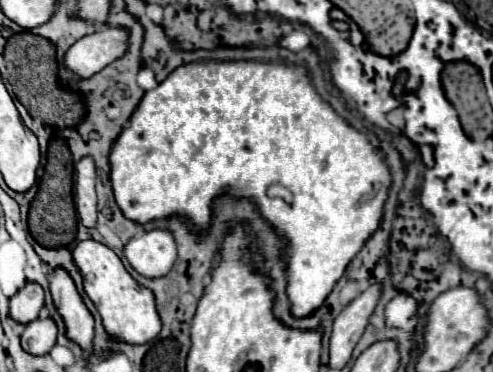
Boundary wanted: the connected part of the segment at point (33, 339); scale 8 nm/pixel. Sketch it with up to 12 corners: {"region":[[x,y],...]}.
{"region":[[35,318],[21,334],[23,350],[47,354],[57,340],[57,322]]}

